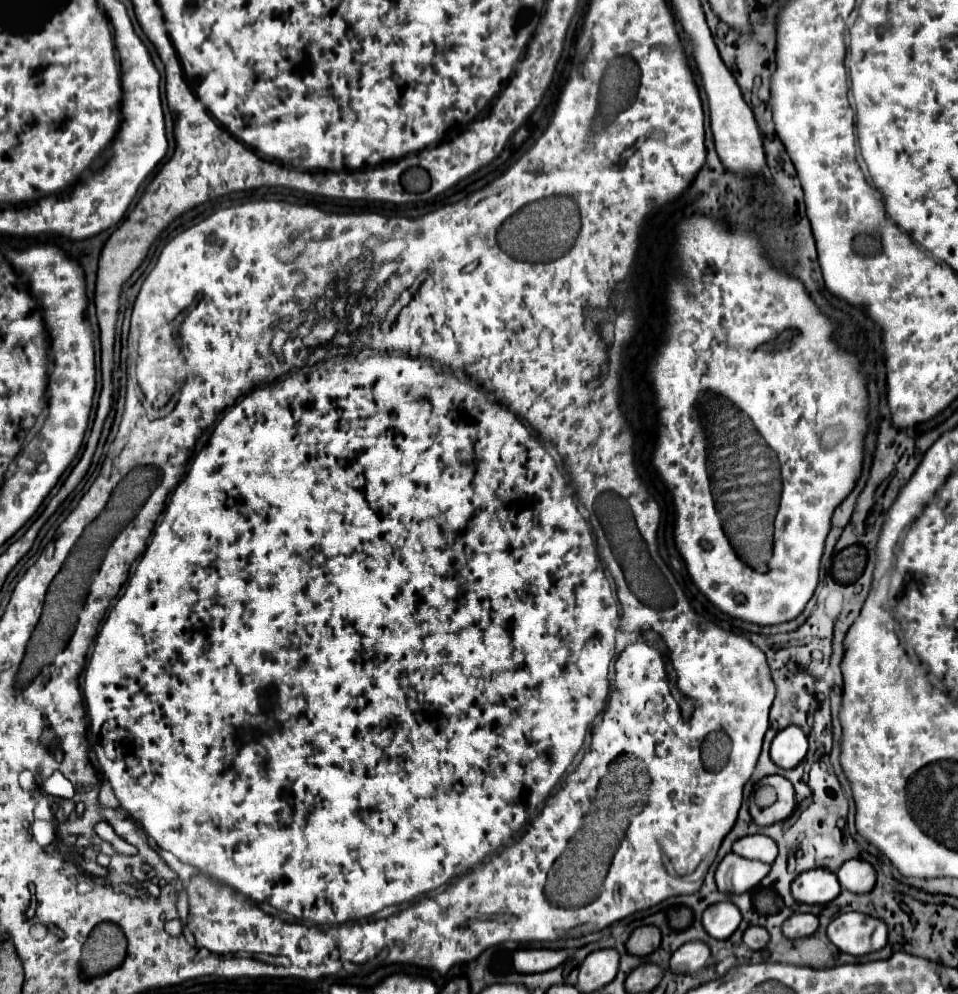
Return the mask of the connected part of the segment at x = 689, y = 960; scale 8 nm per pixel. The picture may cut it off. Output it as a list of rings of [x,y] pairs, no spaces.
[[[690,942],[678,948],[668,964],[668,970],[674,974],[694,974],[706,968],[710,958],[710,948],[702,942]]]

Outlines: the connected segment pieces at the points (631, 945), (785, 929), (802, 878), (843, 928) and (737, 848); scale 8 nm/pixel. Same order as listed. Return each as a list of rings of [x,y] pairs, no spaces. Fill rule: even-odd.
[[[642,926],[642,928],[636,928],[628,942],[626,942],[626,950],[628,954],[632,956],[638,956],[638,958],[644,958],[644,956],[650,956],[660,944],[660,932],[656,926]]]
[[[792,914],[782,926],[782,934],[790,940],[812,936],[816,930],[818,930],[818,918],[814,914]]]
[[[820,868],[802,872],[792,884],[792,896],[800,904],[826,904],[834,900],[840,890],[836,874]]]
[[[846,912],[834,918],[826,930],[830,942],[844,954],[864,956],[886,946],[886,924],[872,916]]]
[[[754,834],[754,836],[744,836],[736,840],[732,846],[732,852],[748,860],[760,860],[764,864],[772,864],[778,854],[778,848],[774,840],[770,840],[768,836]]]

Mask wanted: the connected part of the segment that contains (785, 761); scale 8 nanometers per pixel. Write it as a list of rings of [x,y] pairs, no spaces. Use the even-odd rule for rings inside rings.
[[[788,726],[772,740],[770,756],[772,762],[780,768],[796,768],[808,752],[808,738],[798,726]]]

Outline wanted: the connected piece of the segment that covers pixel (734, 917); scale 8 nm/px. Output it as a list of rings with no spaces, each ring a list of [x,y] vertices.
[[[718,902],[704,910],[702,914],[702,926],[708,932],[708,936],[716,940],[728,940],[734,930],[738,928],[742,916],[740,910],[732,902]]]

